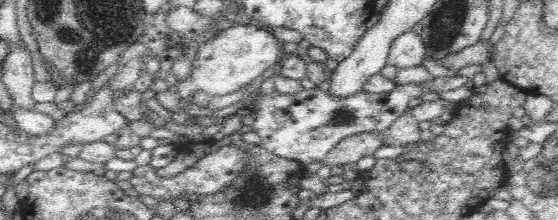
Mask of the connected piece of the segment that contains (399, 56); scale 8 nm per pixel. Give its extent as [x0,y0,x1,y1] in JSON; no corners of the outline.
[388,32,425,68]

